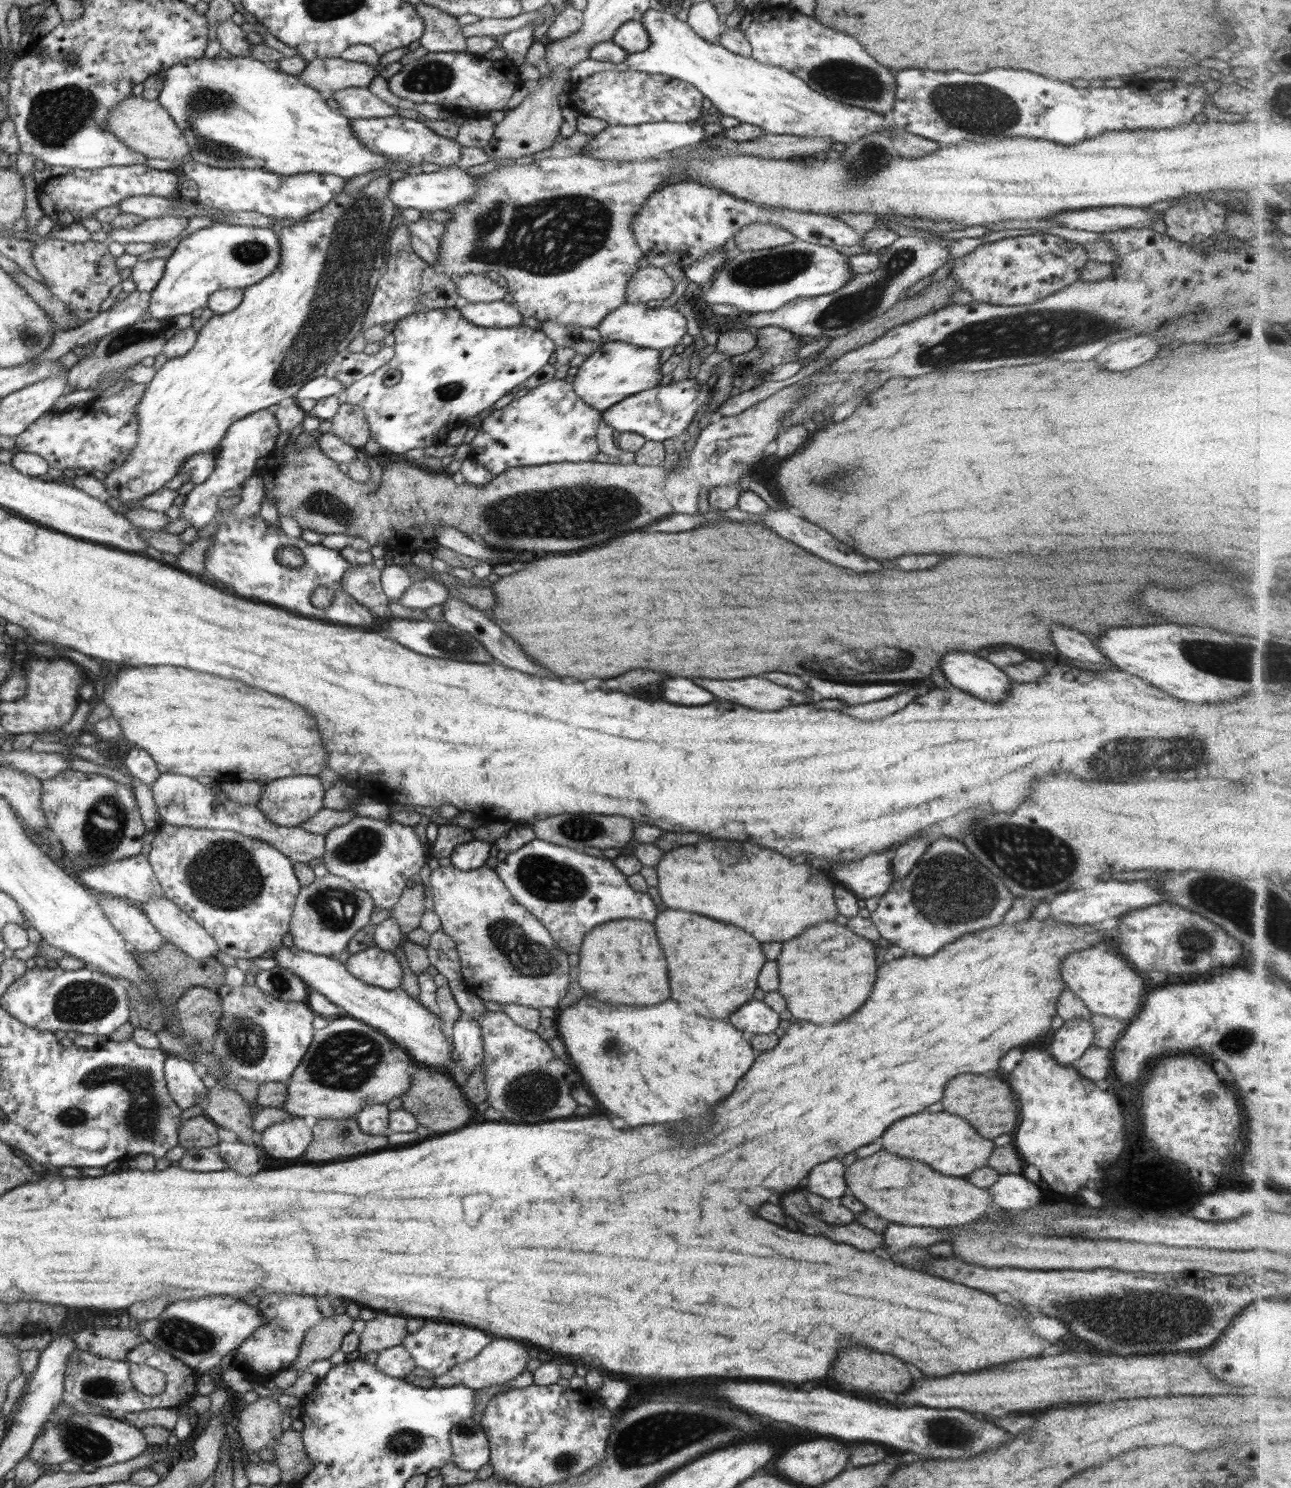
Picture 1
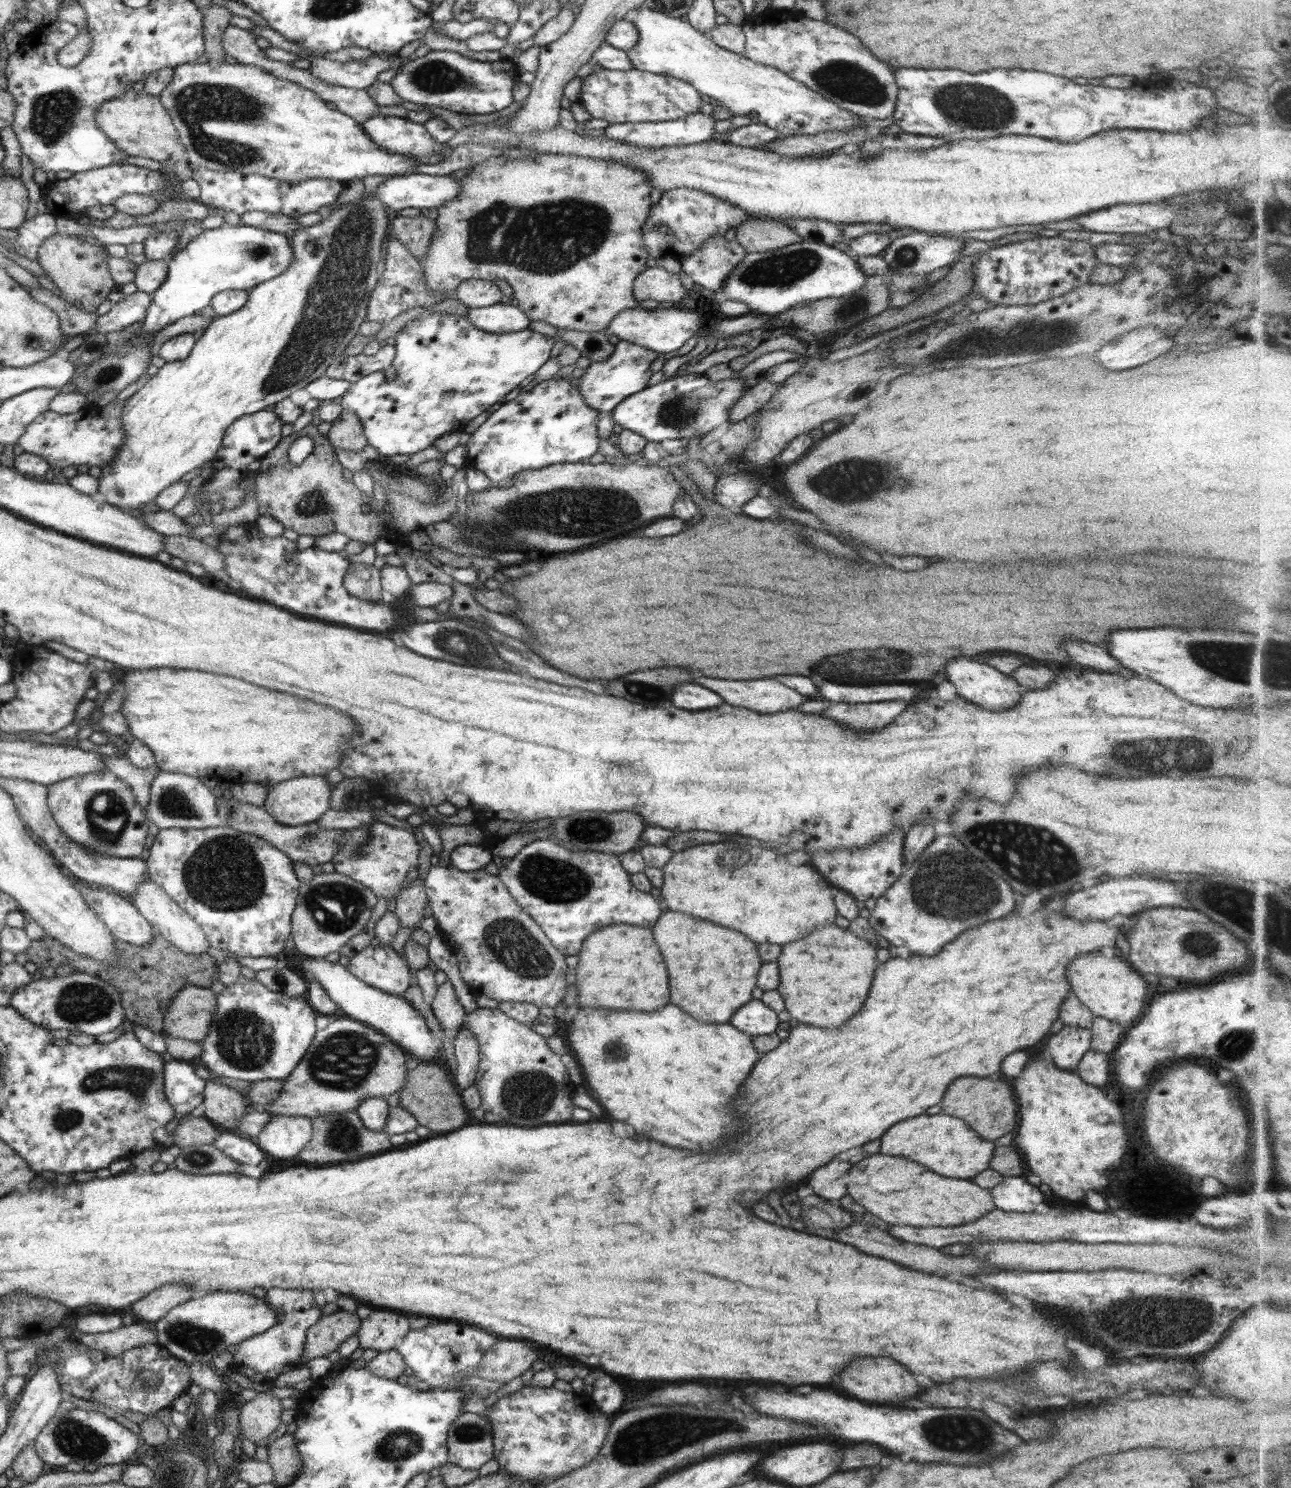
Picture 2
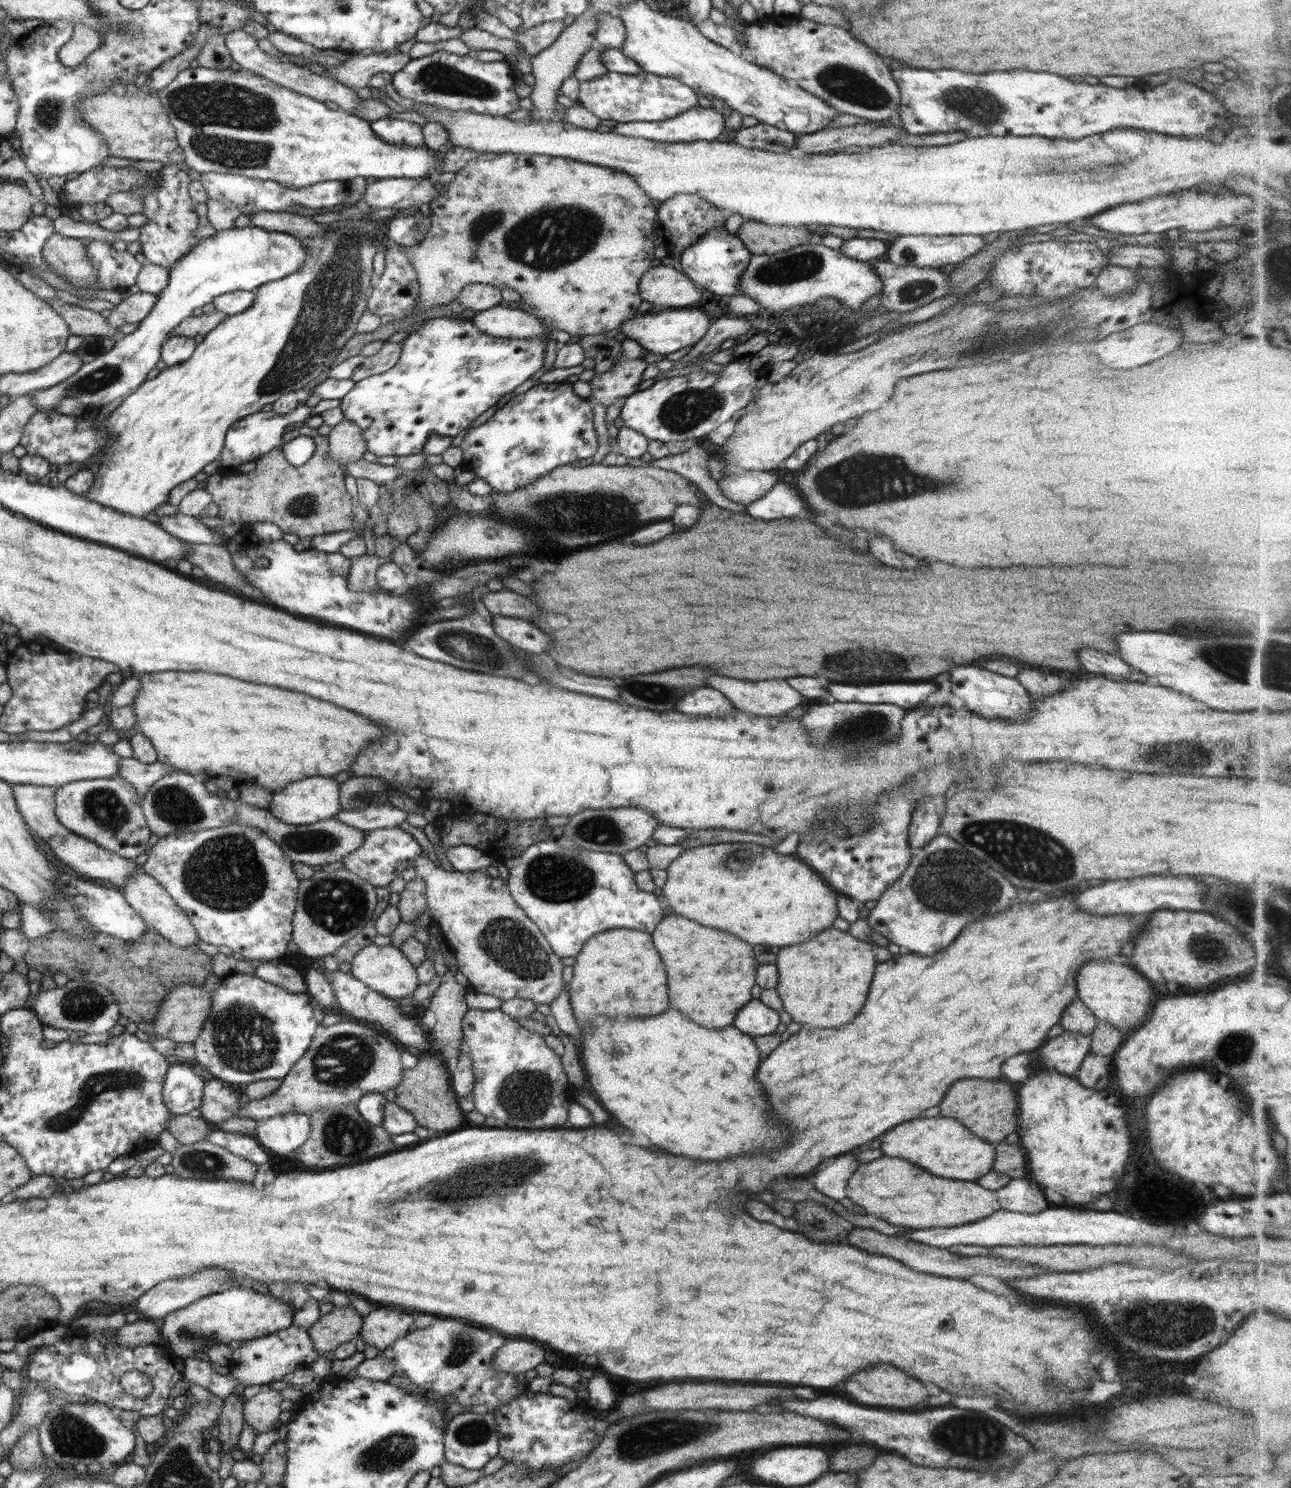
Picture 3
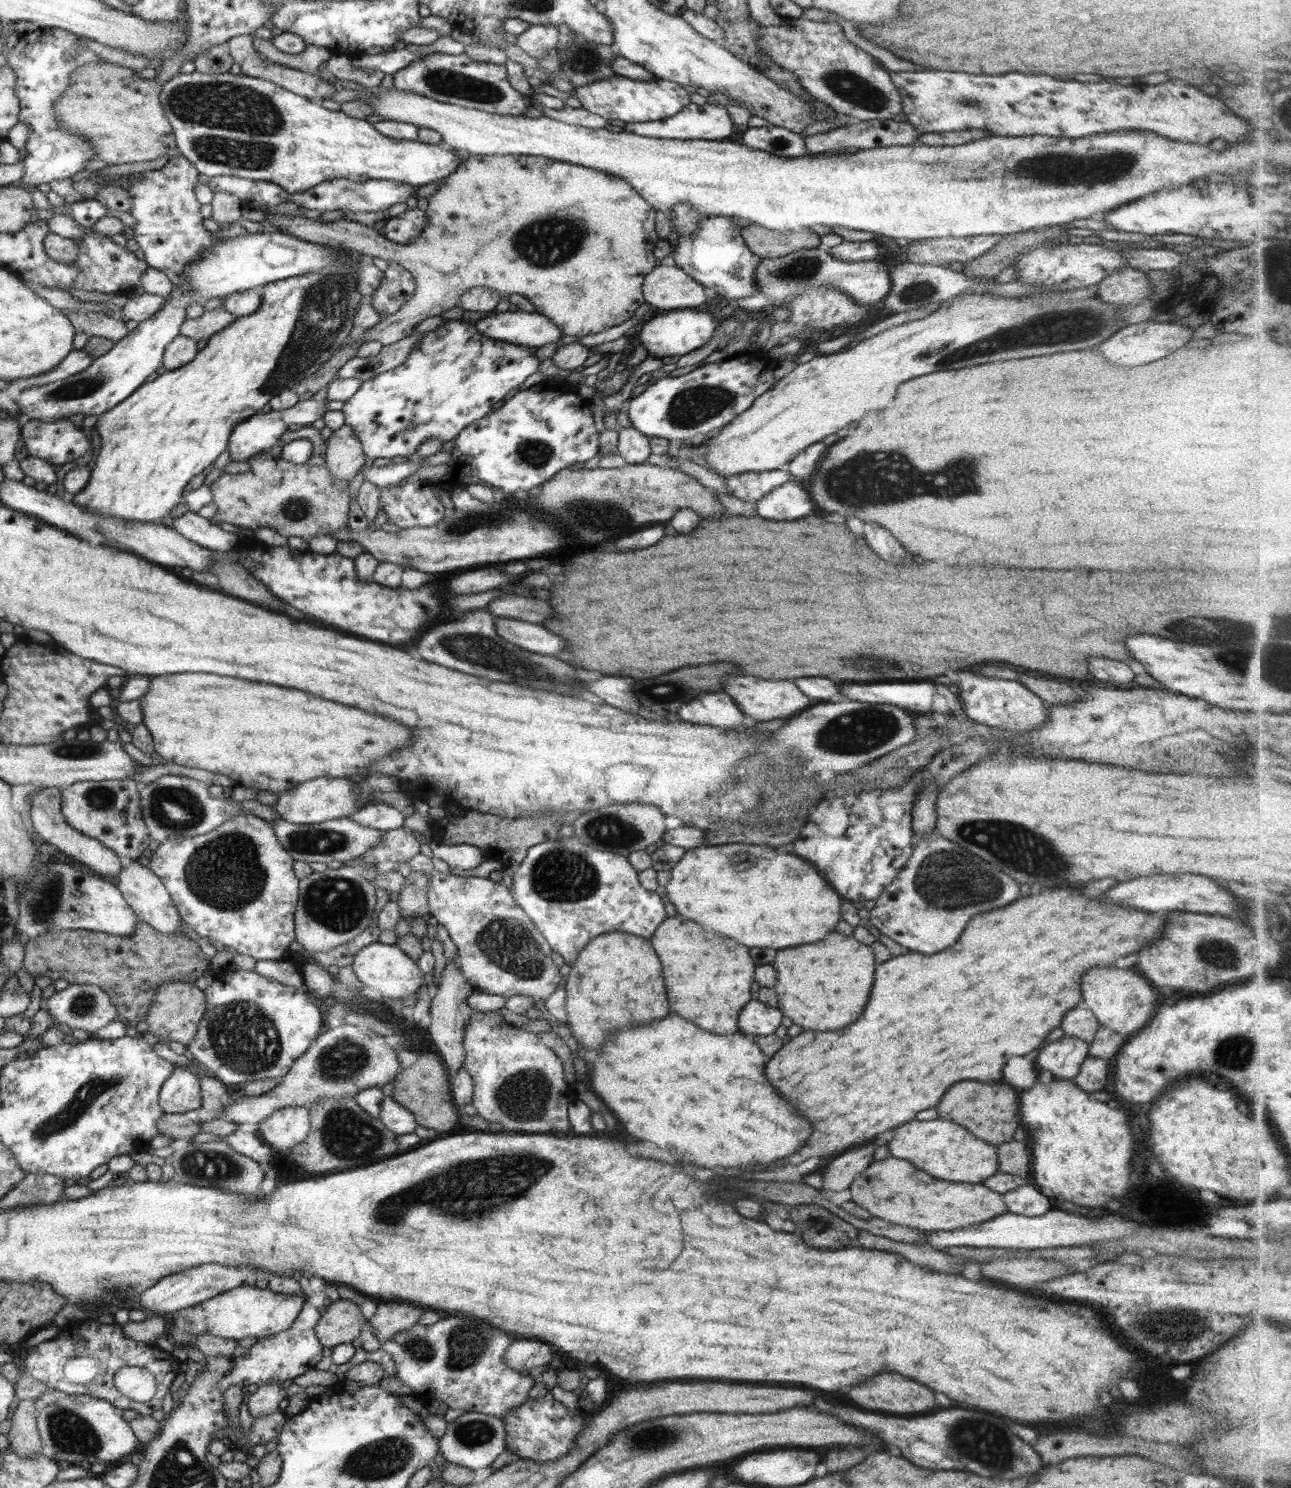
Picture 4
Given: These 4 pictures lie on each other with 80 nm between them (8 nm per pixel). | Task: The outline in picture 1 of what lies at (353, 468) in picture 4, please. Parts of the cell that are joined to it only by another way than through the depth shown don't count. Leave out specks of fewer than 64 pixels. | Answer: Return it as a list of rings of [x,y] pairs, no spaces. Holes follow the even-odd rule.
[[[342,404],[331,422],[330,432],[339,436],[356,450],[363,451],[364,445],[371,437],[371,432],[368,420],[364,418],[360,406]]]

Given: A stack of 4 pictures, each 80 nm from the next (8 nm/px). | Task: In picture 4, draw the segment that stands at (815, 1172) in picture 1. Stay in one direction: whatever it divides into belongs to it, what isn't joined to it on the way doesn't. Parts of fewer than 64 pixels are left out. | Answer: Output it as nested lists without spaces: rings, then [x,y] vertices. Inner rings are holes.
[[[868,1144],[864,1148],[850,1150],[840,1158],[834,1158],[822,1174],[822,1188],[834,1192],[846,1190],[855,1181],[854,1178],[864,1168],[868,1168],[868,1164],[872,1164],[872,1152],[874,1152],[874,1146]]]

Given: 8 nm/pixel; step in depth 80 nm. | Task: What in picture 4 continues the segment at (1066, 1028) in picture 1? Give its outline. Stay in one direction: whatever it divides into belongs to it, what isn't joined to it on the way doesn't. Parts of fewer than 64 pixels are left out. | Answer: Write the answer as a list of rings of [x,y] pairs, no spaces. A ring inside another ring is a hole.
[[[1063,1035],[1052,1041],[1036,1056],[1037,1070],[1050,1070],[1056,1078],[1069,1080],[1080,1072],[1089,1055],[1089,1042],[1075,1036]]]

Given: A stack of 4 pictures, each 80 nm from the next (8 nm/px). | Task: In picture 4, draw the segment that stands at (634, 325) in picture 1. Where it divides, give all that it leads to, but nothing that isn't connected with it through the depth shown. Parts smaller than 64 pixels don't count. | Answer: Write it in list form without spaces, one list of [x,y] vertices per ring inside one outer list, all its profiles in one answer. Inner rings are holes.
[[[671,310],[666,314],[657,315],[642,324],[638,339],[649,355],[662,359],[663,357],[685,356],[712,340],[715,331],[716,320],[708,312],[696,312],[696,310]]]

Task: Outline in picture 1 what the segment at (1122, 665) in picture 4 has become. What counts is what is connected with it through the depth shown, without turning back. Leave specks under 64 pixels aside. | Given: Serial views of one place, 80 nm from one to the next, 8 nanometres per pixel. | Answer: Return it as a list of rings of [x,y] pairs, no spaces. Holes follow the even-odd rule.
[[[1054,624],[1050,636],[1052,636],[1054,646],[1056,646],[1056,650],[1060,652],[1060,655],[1063,654],[1072,660],[1081,660],[1082,662],[1110,664],[1084,632]]]

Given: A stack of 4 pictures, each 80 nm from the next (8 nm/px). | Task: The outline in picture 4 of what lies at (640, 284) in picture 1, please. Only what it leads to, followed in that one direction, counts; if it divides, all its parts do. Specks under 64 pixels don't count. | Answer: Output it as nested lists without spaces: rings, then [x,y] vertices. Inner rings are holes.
[[[656,265],[644,277],[641,286],[644,300],[656,308],[696,308],[706,302],[706,292],[679,266]]]

